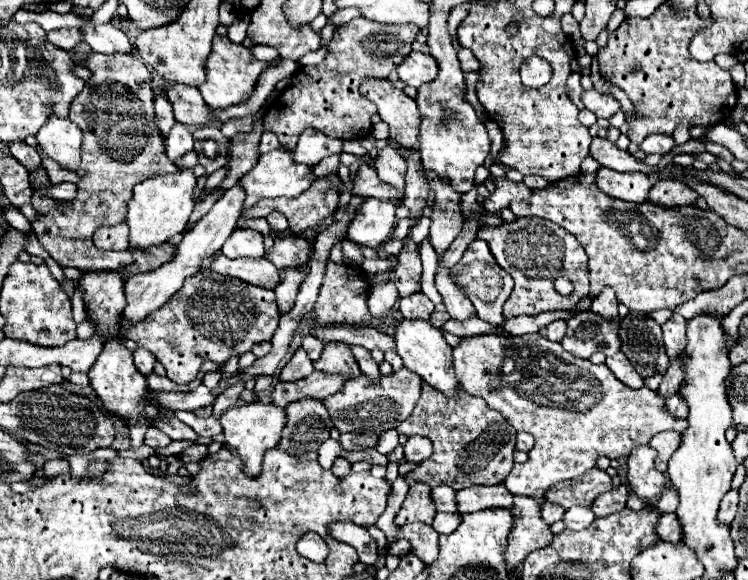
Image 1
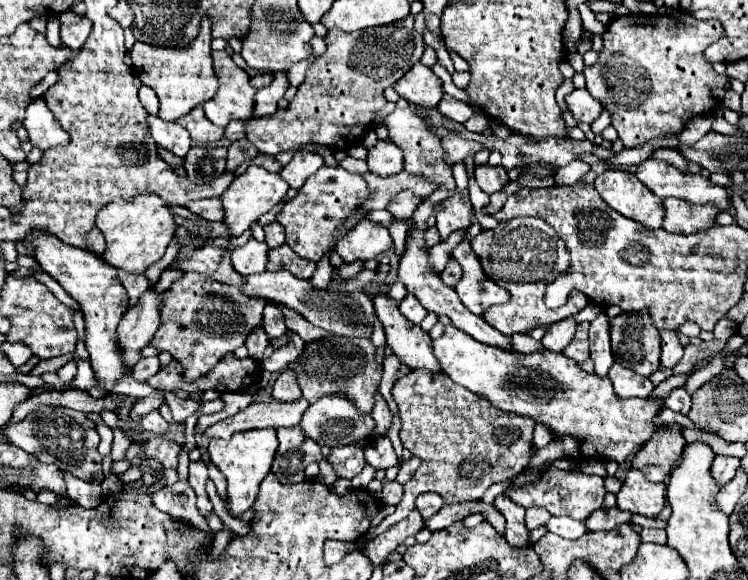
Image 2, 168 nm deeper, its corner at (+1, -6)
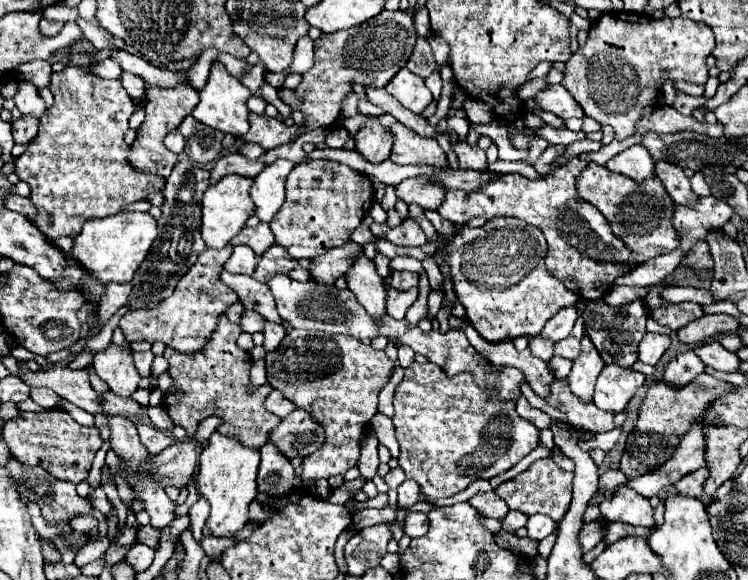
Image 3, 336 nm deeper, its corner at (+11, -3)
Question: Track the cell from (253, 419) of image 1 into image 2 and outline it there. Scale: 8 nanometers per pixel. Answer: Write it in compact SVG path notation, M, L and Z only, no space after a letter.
M273 428L263 430L243 430L239 434L233 434L229 440L213 438L209 442L209 456L211 462L217 464L217 468L227 478L227 498L229 498L229 510L233 516L249 510L257 498L259 484L265 478L265 474L271 470L271 462L275 458L275 450L279 446L277 434Z

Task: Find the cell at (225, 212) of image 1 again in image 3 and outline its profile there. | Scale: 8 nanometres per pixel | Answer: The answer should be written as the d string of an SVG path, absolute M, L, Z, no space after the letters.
M109 345L107 349L99 351L93 361L95 373L109 385L109 389L123 397L131 399L131 395L137 391L141 377L137 375L137 369L133 367L133 351L119 349L117 345Z

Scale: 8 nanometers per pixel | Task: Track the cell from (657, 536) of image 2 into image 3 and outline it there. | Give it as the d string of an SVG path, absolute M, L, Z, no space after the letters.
M605 519L603 525L605 525L605 535L603 535L605 545L611 545L617 539L627 537L627 535L637 535L637 537L647 537L649 535L649 531L645 531L645 527L629 527L627 523L609 523Z

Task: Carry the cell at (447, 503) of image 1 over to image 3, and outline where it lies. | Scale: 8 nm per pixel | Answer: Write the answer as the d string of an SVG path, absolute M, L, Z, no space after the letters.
M405 479L401 487L397 487L397 493L399 493L399 507L411 507L419 499L419 485L411 479Z

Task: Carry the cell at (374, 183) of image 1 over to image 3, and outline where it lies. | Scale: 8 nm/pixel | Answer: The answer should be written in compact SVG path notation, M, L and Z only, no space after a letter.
M429 175L405 179L395 189L397 189L397 197L403 199L405 203L417 203L429 211L435 211L445 201L445 193L447 193L447 189L441 183L431 181Z

